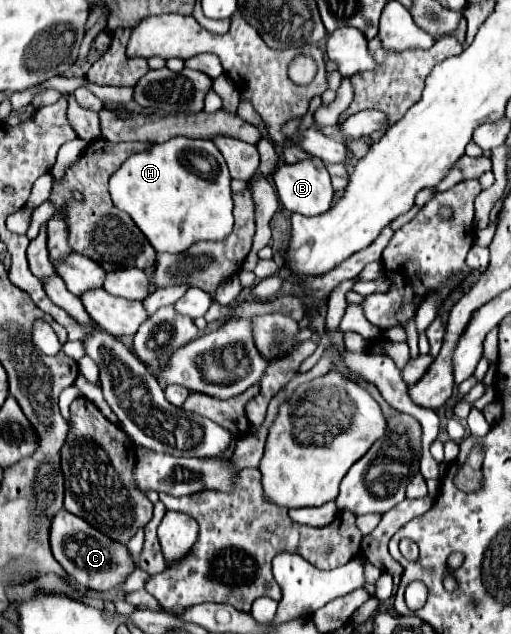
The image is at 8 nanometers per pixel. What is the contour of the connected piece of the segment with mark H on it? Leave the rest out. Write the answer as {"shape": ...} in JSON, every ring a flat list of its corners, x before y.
{"shape":[[171,138,163,144,151,146,151,150,133,154,111,176,109,192,119,210,125,210,137,228,147,236,149,244,157,252,181,254,201,240,223,240,233,230,233,192,231,176,223,154,211,140]]}

